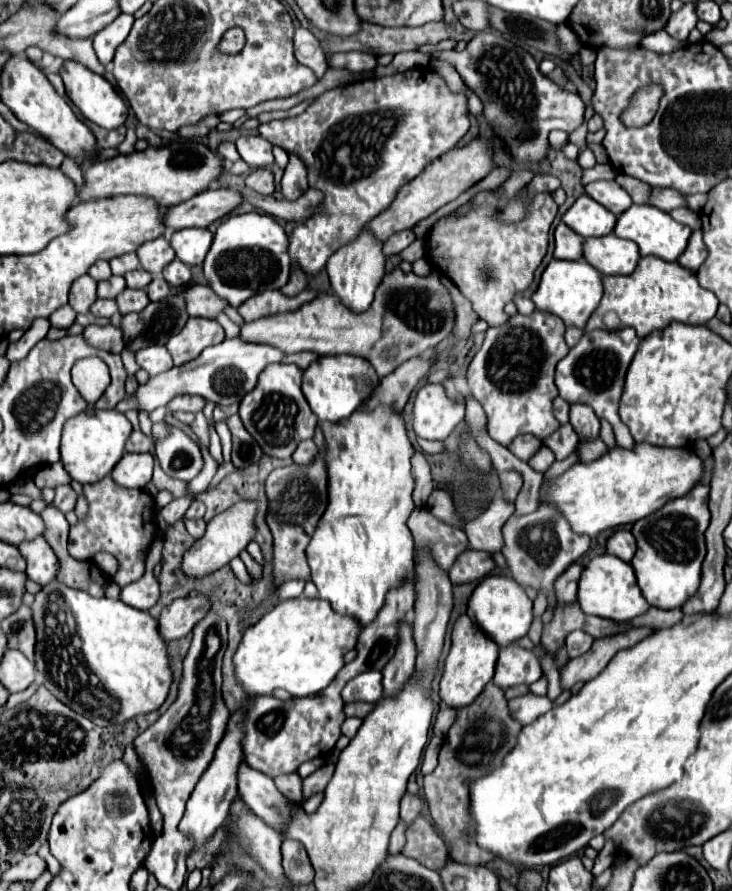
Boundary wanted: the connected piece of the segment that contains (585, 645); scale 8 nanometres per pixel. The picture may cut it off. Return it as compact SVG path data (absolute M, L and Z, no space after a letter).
M578 630L570 632L568 640L566 640L566 644L570 646L570 658L576 658L576 656L588 652L590 646L592 646L592 642L594 640L588 634L584 634L584 632L578 632Z

